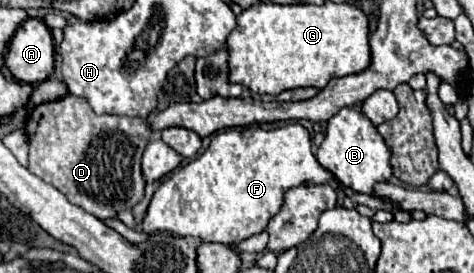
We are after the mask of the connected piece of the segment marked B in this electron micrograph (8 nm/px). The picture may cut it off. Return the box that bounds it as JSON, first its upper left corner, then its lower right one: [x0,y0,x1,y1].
[317,106,391,194]

